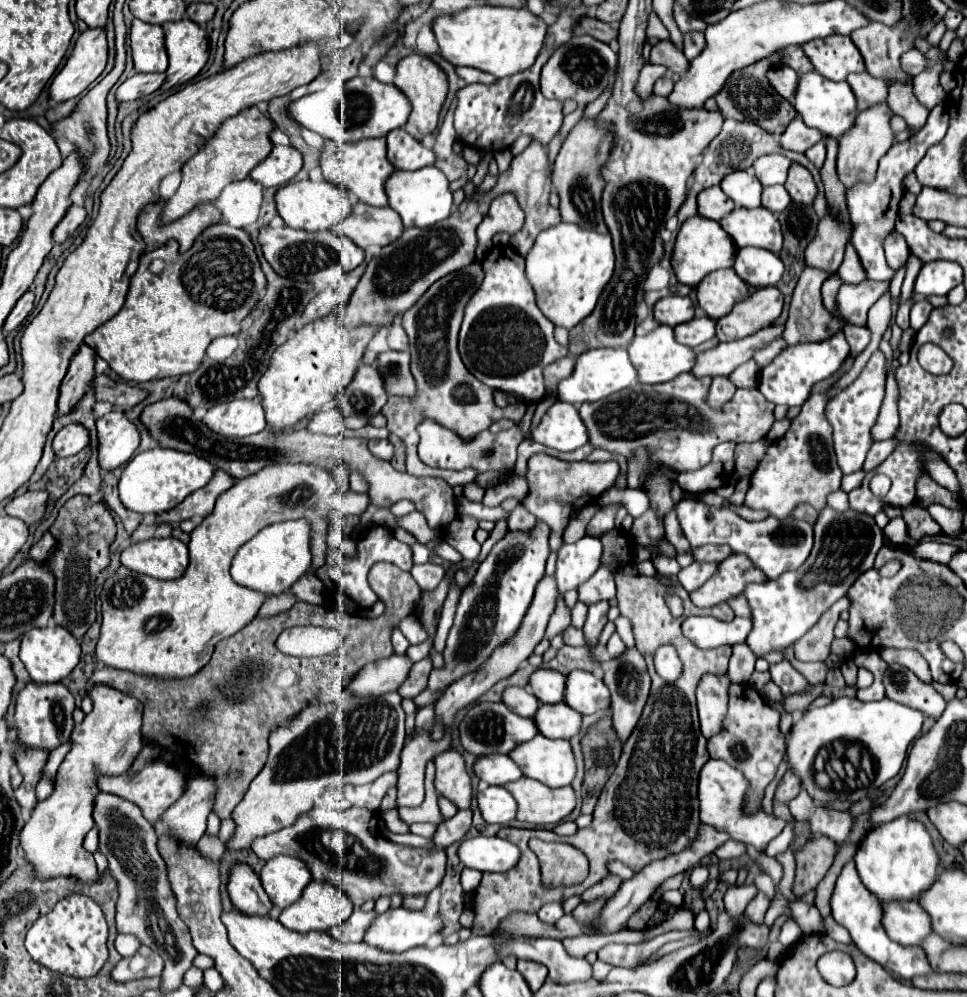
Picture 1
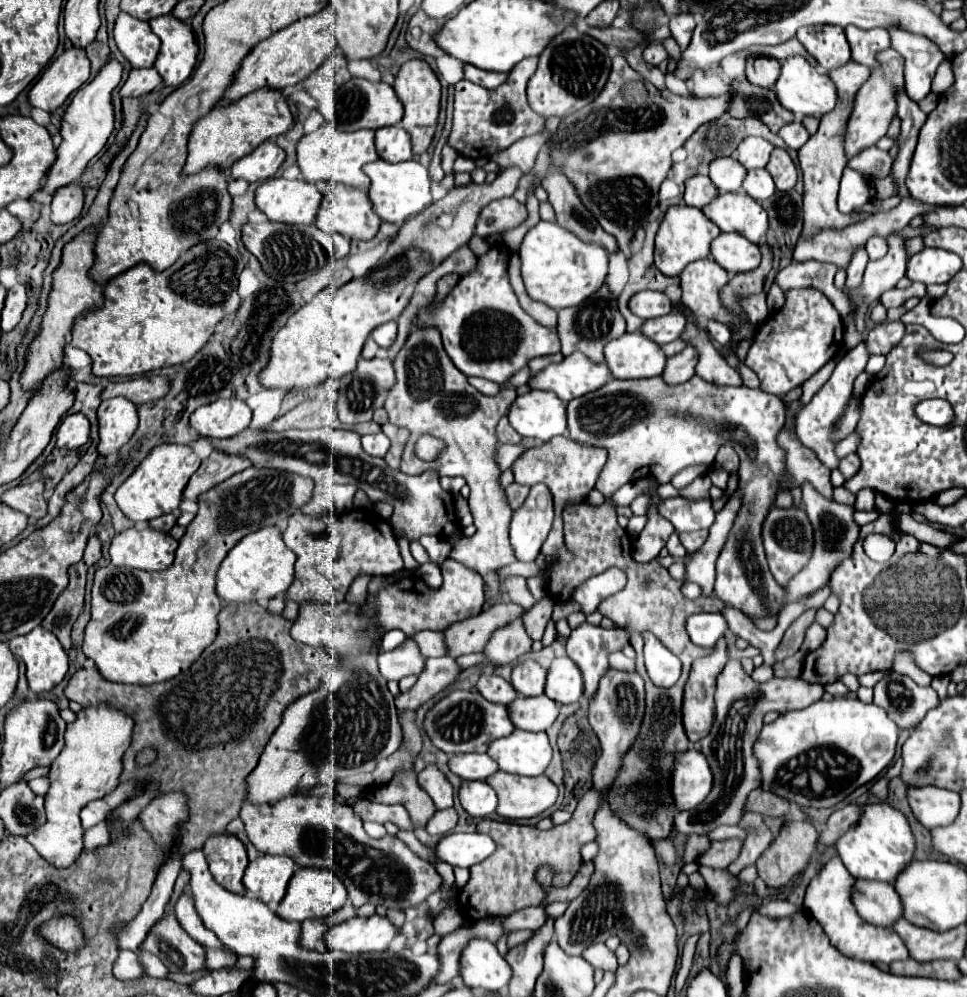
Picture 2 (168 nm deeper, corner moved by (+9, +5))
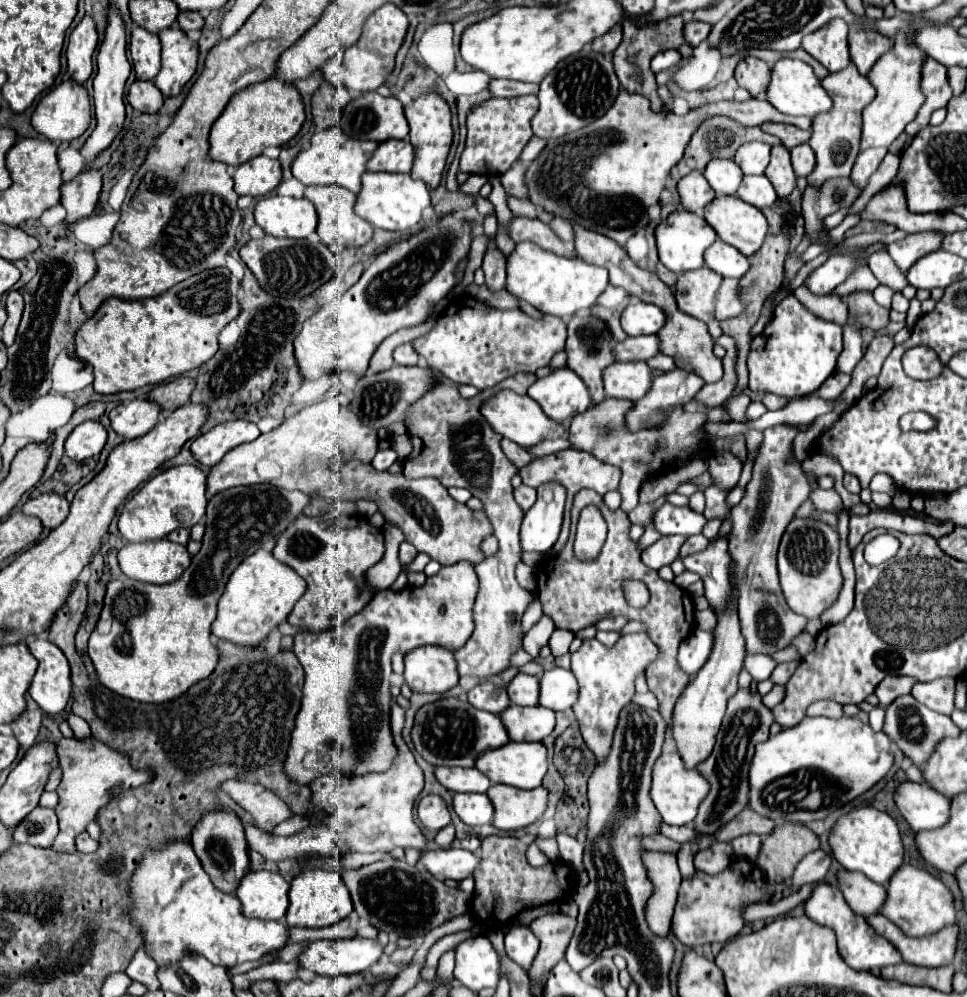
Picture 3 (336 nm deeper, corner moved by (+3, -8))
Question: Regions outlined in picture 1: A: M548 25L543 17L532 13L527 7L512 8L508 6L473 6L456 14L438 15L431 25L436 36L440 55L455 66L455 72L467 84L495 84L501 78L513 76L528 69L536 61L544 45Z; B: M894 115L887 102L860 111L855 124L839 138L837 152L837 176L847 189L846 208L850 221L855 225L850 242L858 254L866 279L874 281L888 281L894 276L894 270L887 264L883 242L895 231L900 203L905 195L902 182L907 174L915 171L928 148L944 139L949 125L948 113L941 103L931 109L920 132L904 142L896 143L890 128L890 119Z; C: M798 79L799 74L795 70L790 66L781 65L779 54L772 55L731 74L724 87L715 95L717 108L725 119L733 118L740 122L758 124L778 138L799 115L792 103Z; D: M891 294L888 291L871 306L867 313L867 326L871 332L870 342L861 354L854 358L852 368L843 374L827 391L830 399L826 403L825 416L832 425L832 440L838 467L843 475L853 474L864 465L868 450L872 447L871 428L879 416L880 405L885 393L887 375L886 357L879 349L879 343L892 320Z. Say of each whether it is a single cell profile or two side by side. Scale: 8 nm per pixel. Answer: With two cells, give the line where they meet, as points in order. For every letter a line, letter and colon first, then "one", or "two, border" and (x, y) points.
A: two, border (456, 67), (477, 67), (492, 73), (498, 79)
B: two, border (895, 143), (879, 159), (875, 174), (870, 181), (856, 182), (847, 189)
C: two, border (780, 65), (777, 64), (766, 74), (767, 82), (784, 98), (791, 101)
D: two, border (877, 350), (869, 357), (857, 376), (830, 399)

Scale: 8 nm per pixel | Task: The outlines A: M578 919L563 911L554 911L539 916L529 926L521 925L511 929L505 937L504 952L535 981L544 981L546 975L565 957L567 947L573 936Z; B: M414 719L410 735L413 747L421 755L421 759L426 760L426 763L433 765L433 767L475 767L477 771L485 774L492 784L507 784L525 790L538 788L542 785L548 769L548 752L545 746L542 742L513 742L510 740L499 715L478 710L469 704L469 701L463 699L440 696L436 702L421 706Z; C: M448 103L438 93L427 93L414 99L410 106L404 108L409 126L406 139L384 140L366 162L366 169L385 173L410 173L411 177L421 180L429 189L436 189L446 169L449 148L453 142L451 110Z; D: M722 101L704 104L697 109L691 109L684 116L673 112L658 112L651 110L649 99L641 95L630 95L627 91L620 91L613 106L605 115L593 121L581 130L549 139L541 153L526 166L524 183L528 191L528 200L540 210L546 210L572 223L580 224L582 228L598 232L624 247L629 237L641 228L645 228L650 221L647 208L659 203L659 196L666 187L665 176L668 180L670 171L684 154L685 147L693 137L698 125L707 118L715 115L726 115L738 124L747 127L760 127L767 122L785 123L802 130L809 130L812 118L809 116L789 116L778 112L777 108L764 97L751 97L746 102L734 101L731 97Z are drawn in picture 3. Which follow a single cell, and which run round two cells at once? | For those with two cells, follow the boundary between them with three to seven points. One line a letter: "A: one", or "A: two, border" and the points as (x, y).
A: two, border (528, 926), (539, 944), (528, 972)
B: two, border (509, 738), (506, 743), (487, 750), (482, 754), (476, 760), (475, 766)
C: two, border (408, 137), (413, 149), (410, 172)
D: one

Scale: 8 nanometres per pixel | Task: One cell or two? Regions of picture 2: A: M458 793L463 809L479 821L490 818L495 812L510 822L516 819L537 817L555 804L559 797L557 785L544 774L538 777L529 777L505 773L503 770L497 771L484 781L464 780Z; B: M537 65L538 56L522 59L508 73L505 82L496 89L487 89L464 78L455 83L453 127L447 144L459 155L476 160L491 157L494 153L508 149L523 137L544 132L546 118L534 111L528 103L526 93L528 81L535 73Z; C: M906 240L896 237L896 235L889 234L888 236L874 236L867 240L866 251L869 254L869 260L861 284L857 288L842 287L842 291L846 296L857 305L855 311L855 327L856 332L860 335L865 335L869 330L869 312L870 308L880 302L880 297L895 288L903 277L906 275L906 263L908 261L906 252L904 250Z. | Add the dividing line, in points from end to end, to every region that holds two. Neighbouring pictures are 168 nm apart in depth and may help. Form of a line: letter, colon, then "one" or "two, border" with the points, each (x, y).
A: two, border (484, 779), (496, 793), (498, 799), (496, 811)
B: one
C: two, border (886, 236), (887, 252), (880, 258), (870, 260)

